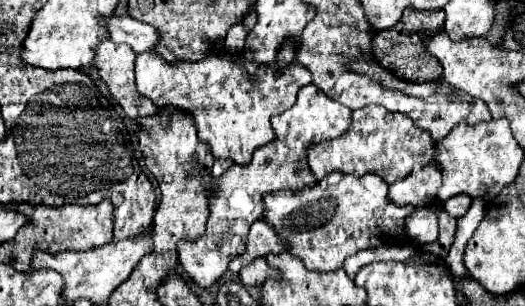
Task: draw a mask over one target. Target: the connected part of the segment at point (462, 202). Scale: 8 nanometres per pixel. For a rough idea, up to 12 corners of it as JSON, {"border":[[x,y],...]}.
{"border":[[468,195],[450,197],[444,207],[452,217],[462,217],[470,209]]}

